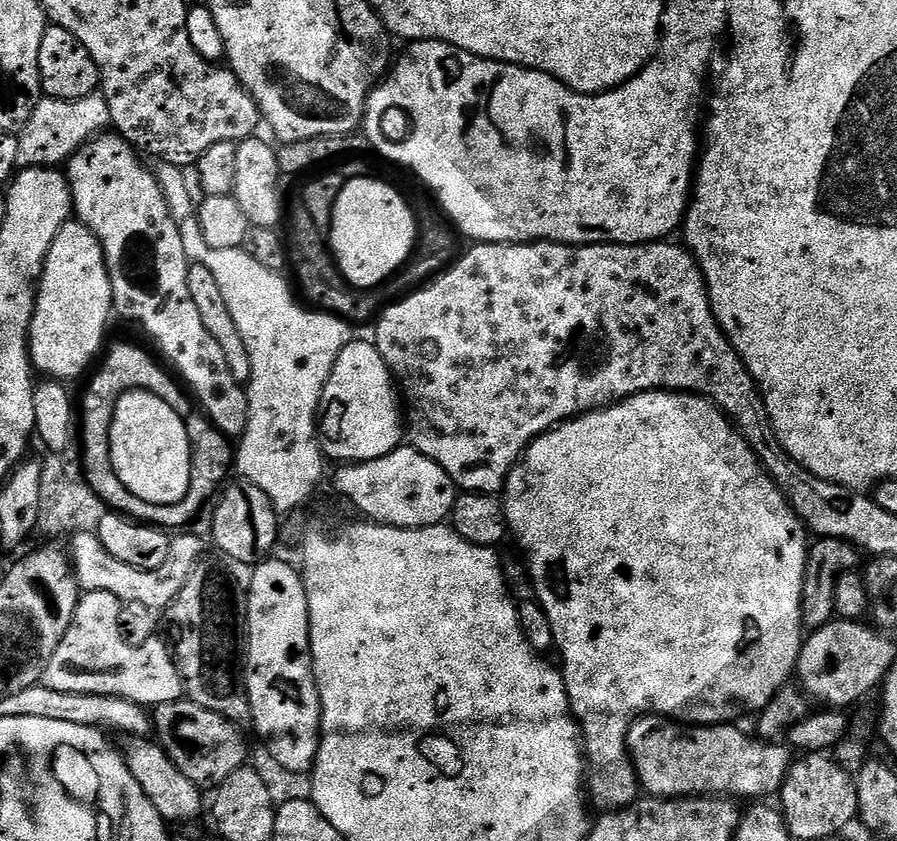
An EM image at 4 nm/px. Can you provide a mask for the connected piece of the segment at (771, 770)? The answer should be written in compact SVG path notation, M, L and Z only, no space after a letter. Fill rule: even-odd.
M655 714L639 716L630 726L626 741L626 756L630 761L631 771L634 773L635 779L640 781L641 789L643 789L649 797L662 800L674 800L690 796L711 796L713 798L737 798L736 796L745 796L745 798L748 799L748 802L756 802L761 798L768 798L768 795L770 795L771 792L772 795L779 793L780 787L783 786L784 779L788 777L788 771L792 768L794 763L794 756L791 756L793 753L789 751L783 743L761 740L752 734L747 736L742 729L735 728L736 726L737 725L732 722L727 724L689 724L687 722L681 722L666 716L658 716Z

